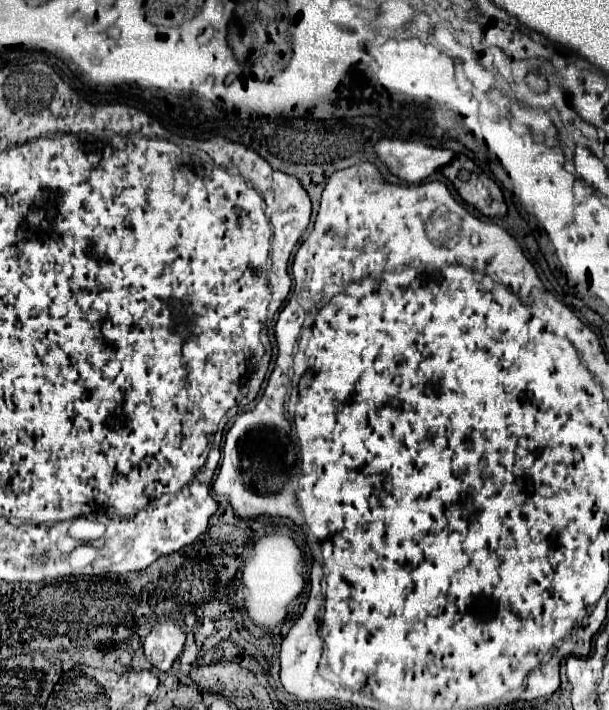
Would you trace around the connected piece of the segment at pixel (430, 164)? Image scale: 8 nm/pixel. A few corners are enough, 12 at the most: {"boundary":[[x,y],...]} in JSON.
{"boundary":[[381,139],[391,173],[421,183],[457,155],[421,141]]}

